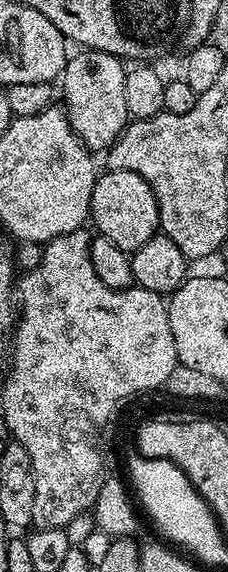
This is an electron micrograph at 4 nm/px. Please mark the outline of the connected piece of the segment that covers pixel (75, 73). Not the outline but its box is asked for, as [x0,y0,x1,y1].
[59,49,131,152]

